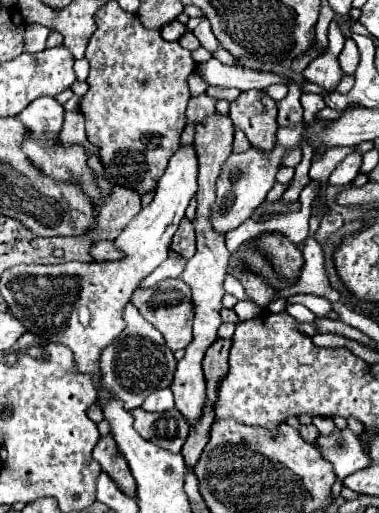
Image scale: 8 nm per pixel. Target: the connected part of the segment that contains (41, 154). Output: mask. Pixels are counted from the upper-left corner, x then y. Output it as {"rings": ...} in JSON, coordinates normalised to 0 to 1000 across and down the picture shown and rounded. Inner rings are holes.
{"rings":[[[119,187],[119,191],[87,195],[87,199],[50,222],[55,238],[61,238],[61,242],[82,253],[82,261],[87,261],[82,269],[71,269],[71,273],[61,277],[66,300],[77,300],[77,308],[87,312],[87,320],[92,320],[98,327],[108,327],[119,339],[129,339],[135,347],[150,347],[150,351],[187,351],[187,347],[198,347],[203,355],[214,355],[224,378],[235,378],[240,394],[256,398],[256,394],[266,390],[266,374],[261,374],[261,366],[256,366],[256,359],[251,359],[251,351],[245,351],[245,343],[240,343],[240,335],[235,335],[240,327],[230,324],[230,300],[224,300],[219,285],[193,281],[187,288],[166,288],[161,277],[156,277],[156,253],[161,253],[161,246],[166,246],[166,218],[172,218],[166,207],[161,207],[145,191]]]}

